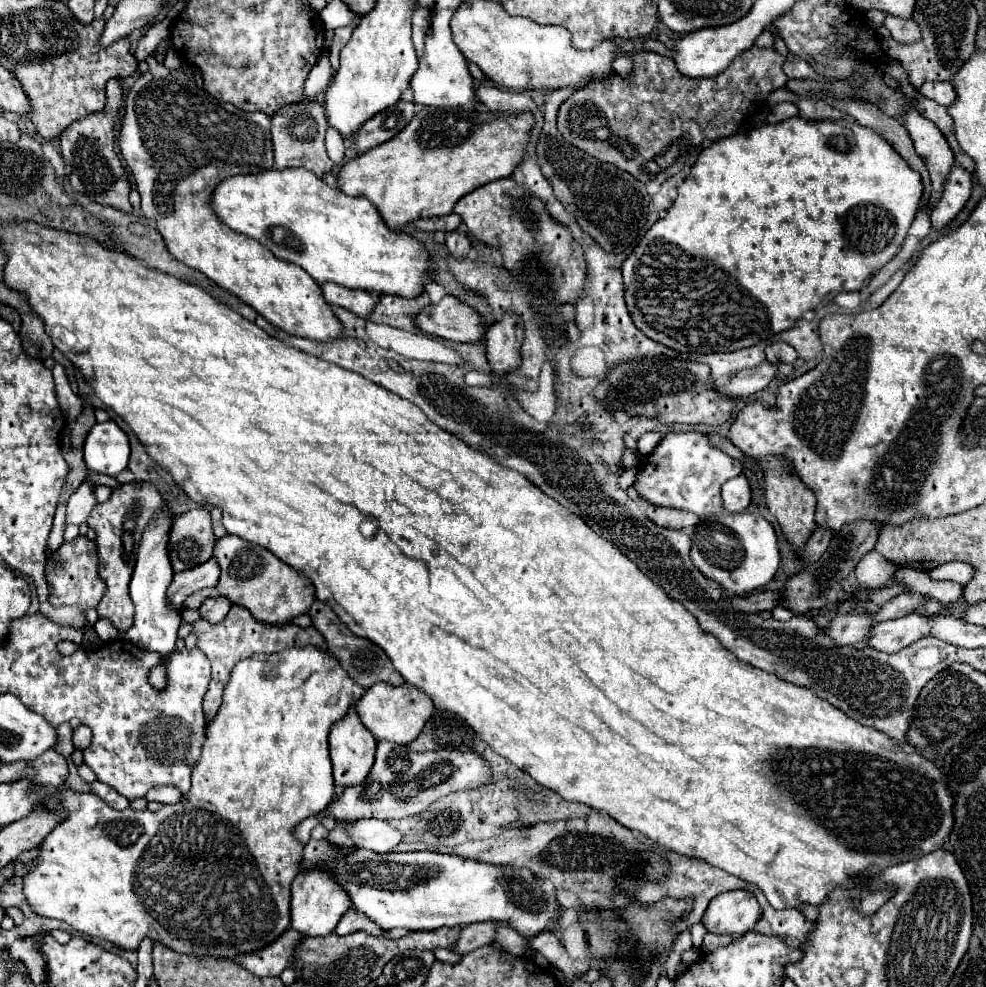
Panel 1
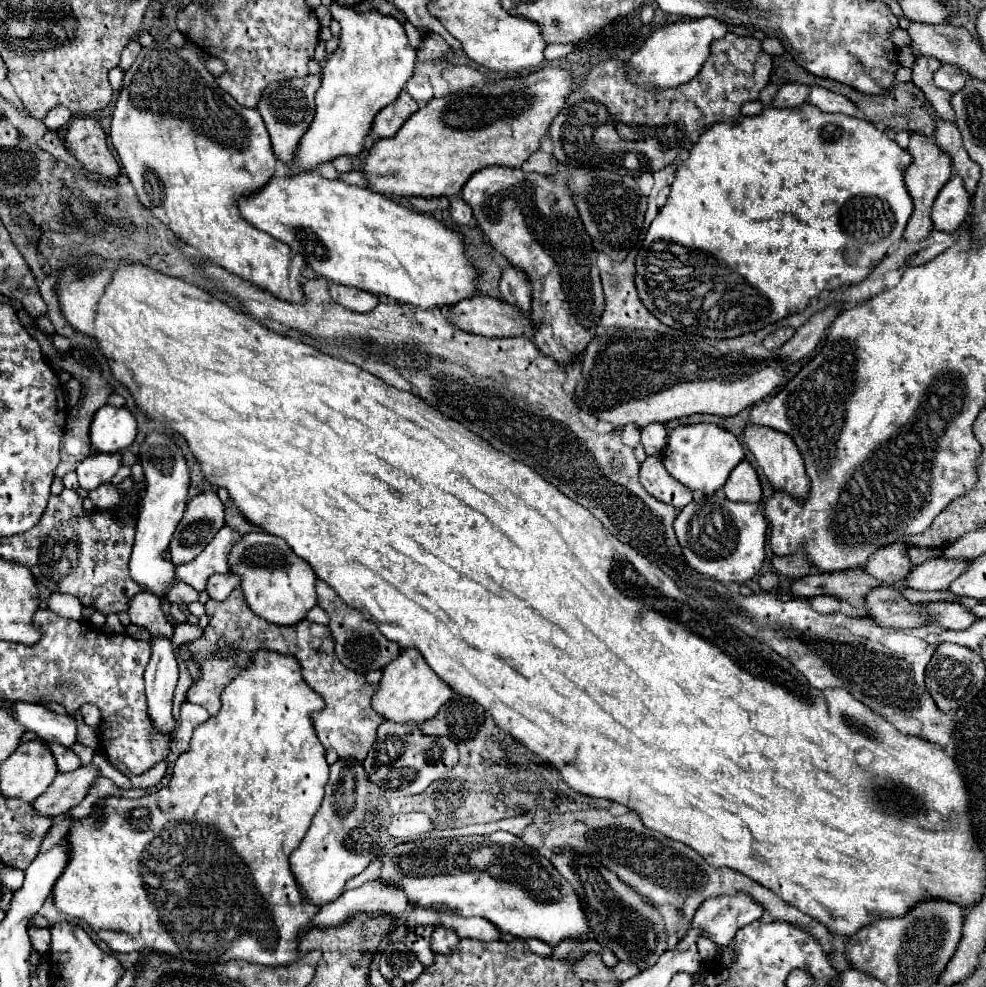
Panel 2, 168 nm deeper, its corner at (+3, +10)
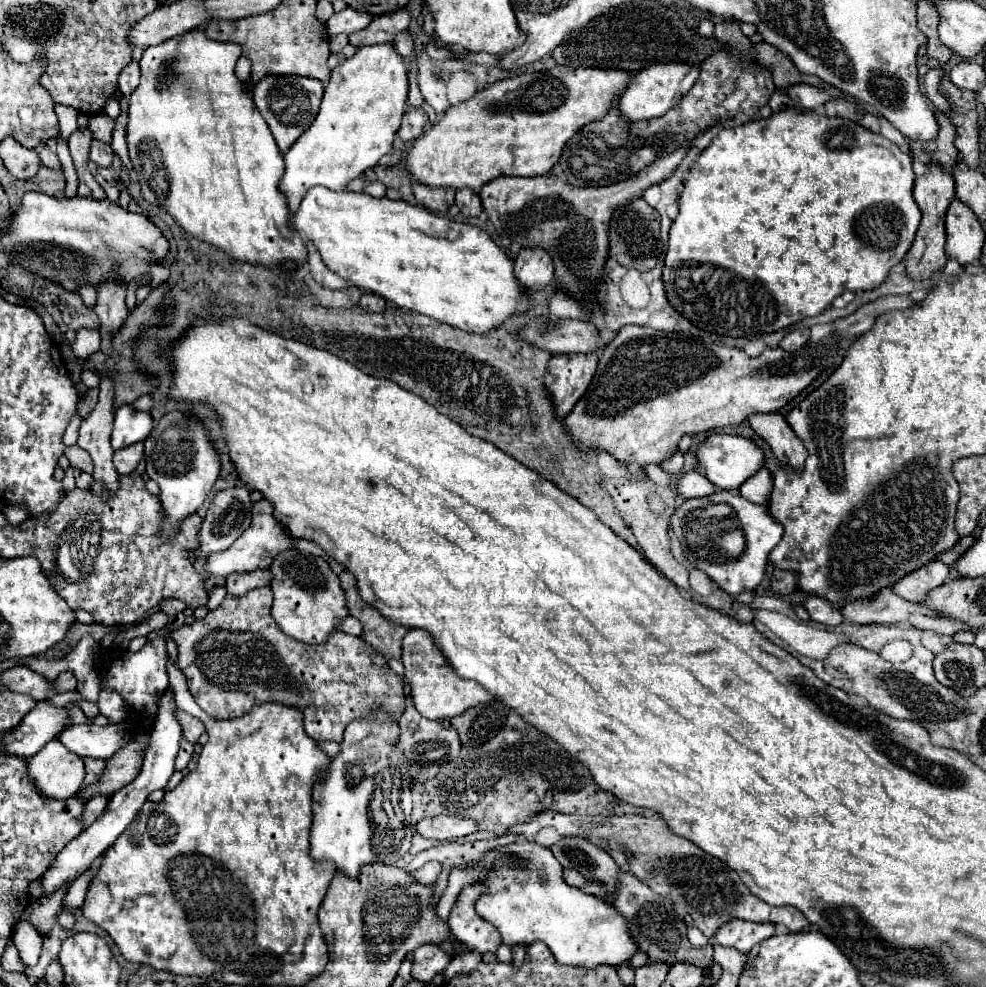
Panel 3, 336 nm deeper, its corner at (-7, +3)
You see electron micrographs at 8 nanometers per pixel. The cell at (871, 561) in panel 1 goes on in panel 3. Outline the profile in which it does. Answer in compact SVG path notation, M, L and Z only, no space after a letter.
M934 560L932 564L922 566L920 570L912 572L910 576L904 576L894 586L894 594L902 596L904 600L910 600L910 602L922 602L922 600L926 600L926 592L942 586L948 576L950 576L950 568L944 562Z

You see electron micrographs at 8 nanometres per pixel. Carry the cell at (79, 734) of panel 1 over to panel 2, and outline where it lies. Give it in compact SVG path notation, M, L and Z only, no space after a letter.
M86 703L86 705L80 709L80 713L82 713L82 719L84 719L86 725L90 725L90 727L94 727L94 729L98 727L98 723L100 723L100 711L98 711L96 705Z

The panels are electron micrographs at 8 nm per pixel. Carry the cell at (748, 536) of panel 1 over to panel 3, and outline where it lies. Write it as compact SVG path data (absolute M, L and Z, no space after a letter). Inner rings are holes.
M718 490L706 498L690 498L684 500L672 514L672 524L670 528L674 530L676 538L680 540L684 548L686 560L708 574L712 582L718 584L720 590L728 594L740 594L746 590L754 590L766 570L768 564L768 554L770 550L780 542L784 528L780 522L776 522L768 506L752 504L746 498L742 498L738 492L728 492L728 490ZM730 530L742 530L746 538L746 550L742 552L740 558L728 558L726 554L714 550L712 540L718 536L730 532Z

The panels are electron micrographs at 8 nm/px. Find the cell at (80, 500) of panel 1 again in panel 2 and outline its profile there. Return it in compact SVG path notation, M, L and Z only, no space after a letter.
M96 453L88 455L76 469L82 489L98 489L104 481L110 481L120 469L120 453Z

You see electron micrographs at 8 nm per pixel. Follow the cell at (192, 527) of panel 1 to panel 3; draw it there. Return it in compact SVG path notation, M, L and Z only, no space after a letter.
M236 486L236 488L226 488L226 490L220 490L208 510L206 510L206 518L202 522L202 528L200 528L200 548L190 552L188 558L202 558L202 556L210 556L214 552L222 552L226 548L232 546L232 542L250 526L250 520L252 520L252 500L250 500L250 490L246 486Z

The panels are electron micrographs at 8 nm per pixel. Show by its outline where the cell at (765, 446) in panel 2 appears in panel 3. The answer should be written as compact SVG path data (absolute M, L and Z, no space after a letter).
M778 412L750 414L748 422L756 430L756 434L762 436L770 444L780 464L788 464L792 468L804 466L804 460L808 458L806 446L794 434L794 430L790 428L790 424L786 422L782 414Z

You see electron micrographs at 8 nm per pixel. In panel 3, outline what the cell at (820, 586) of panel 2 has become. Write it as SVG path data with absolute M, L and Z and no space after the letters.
M882 590L874 600L864 602L850 602L842 608L842 614L846 620L856 622L856 624L898 624L898 622L910 622L920 630L934 630L938 634L956 634L966 630L964 624L958 624L958 620L946 620L946 616L938 616L938 612L930 612L930 608L924 608L922 604L912 604L896 596L892 590Z

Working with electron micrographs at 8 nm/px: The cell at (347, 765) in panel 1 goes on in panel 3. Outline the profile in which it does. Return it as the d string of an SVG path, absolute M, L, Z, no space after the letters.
M254 588L244 596L226 596L216 610L210 610L204 620L194 620L192 624L184 624L172 630L170 638L178 644L178 666L188 678L188 690L194 696L196 704L210 716L218 720L238 718L250 712L256 704L280 702L304 712L304 730L306 734L320 742L332 740L342 742L344 728L350 720L366 718L374 704L382 704L394 718L400 718L404 712L404 690L402 678L396 676L388 668L388 660L374 654L374 648L366 644L366 640L358 636L350 636L344 632L334 632L326 644L302 644L290 636L286 636L272 614L272 590Z

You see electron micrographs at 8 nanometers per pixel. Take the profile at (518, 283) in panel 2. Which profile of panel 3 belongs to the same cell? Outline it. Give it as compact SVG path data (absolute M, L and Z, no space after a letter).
M522 248L516 256L516 278L530 290L544 288L554 280L554 264L542 248Z

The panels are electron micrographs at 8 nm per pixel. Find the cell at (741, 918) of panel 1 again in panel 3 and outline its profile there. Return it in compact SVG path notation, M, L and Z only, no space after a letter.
M734 918L718 928L714 942L722 946L734 946L738 952L746 954L752 950L752 946L760 944L770 936L774 936L774 924L756 924Z

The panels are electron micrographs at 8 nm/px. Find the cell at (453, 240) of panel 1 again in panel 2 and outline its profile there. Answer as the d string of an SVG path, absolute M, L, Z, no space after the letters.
M452 197L450 201L452 201L450 203L452 223L456 223L456 225L468 225L468 221L472 219L472 209L460 197Z

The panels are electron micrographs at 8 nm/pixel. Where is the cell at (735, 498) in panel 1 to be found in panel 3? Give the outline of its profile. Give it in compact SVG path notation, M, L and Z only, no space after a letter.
M768 468L760 470L756 476L752 476L740 486L740 494L754 504L768 504L770 490L772 490L772 476Z

